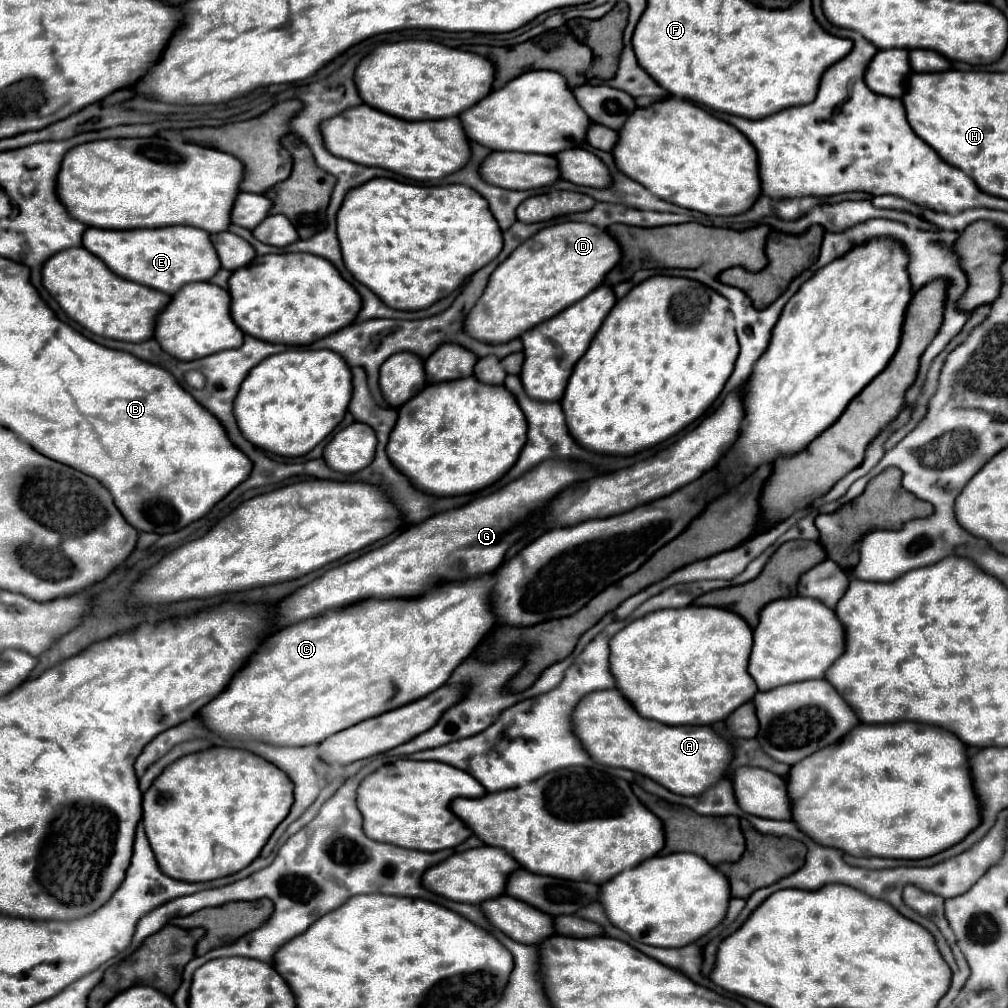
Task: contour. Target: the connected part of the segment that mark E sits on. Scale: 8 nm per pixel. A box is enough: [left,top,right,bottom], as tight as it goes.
[83,226,221,294]

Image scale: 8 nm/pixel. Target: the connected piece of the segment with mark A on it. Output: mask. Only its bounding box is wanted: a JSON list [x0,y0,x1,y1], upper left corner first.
[573,688,733,796]

